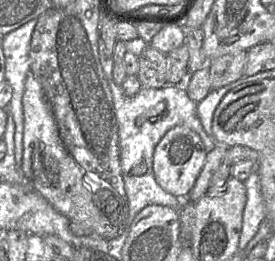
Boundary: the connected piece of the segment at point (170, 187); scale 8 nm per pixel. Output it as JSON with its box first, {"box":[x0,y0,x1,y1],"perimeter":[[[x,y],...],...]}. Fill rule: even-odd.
{"box":[153,125,206,199],"perimeter":[[[182,125],[171,128],[154,149],[153,172],[156,182],[166,192],[185,199],[203,168],[206,154],[204,144],[197,133]]]}

